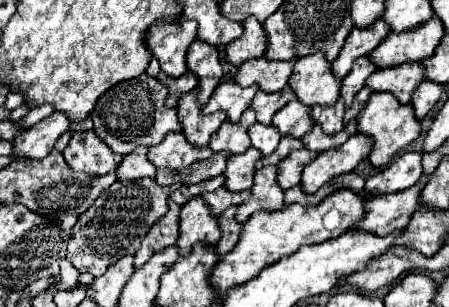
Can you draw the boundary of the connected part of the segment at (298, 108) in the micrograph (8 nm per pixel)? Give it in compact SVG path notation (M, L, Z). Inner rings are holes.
M293 100L273 116L271 126L275 126L281 136L289 134L293 138L301 138L303 134L307 134L307 130L311 130L313 120L309 118L309 108L299 100Z

